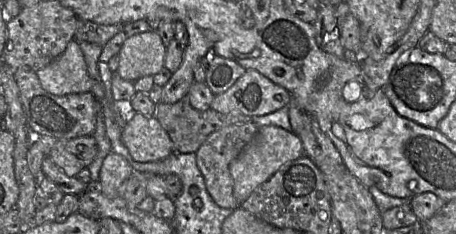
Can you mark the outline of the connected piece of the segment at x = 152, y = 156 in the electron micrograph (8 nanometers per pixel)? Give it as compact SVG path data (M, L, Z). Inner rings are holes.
M130 115L122 128L121 139L136 162L163 160L174 152L168 133L155 116Z

